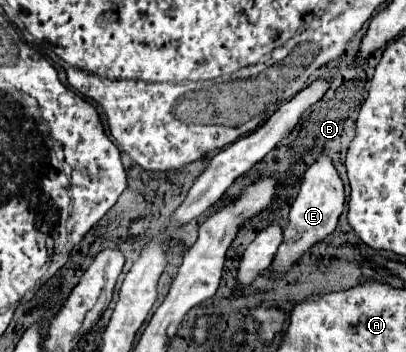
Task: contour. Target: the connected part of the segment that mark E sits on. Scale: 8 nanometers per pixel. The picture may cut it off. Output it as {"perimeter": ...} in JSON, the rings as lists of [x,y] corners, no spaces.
{"perimeter":[[[322,154],[306,172],[302,178],[302,186],[300,192],[292,204],[290,210],[290,220],[284,226],[284,242],[278,248],[276,258],[272,260],[272,272],[274,276],[284,276],[286,270],[302,256],[302,252],[306,252],[308,248],[312,248],[316,242],[320,242],[324,236],[328,236],[336,224],[338,218],[344,210],[344,182],[332,162],[332,158],[328,158],[326,154]]]}

